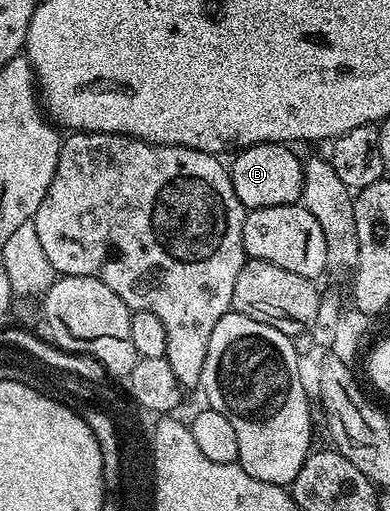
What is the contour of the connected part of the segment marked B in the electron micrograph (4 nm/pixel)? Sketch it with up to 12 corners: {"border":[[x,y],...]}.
{"border":[[286,144],[231,157],[245,210],[299,201],[304,165]]}

